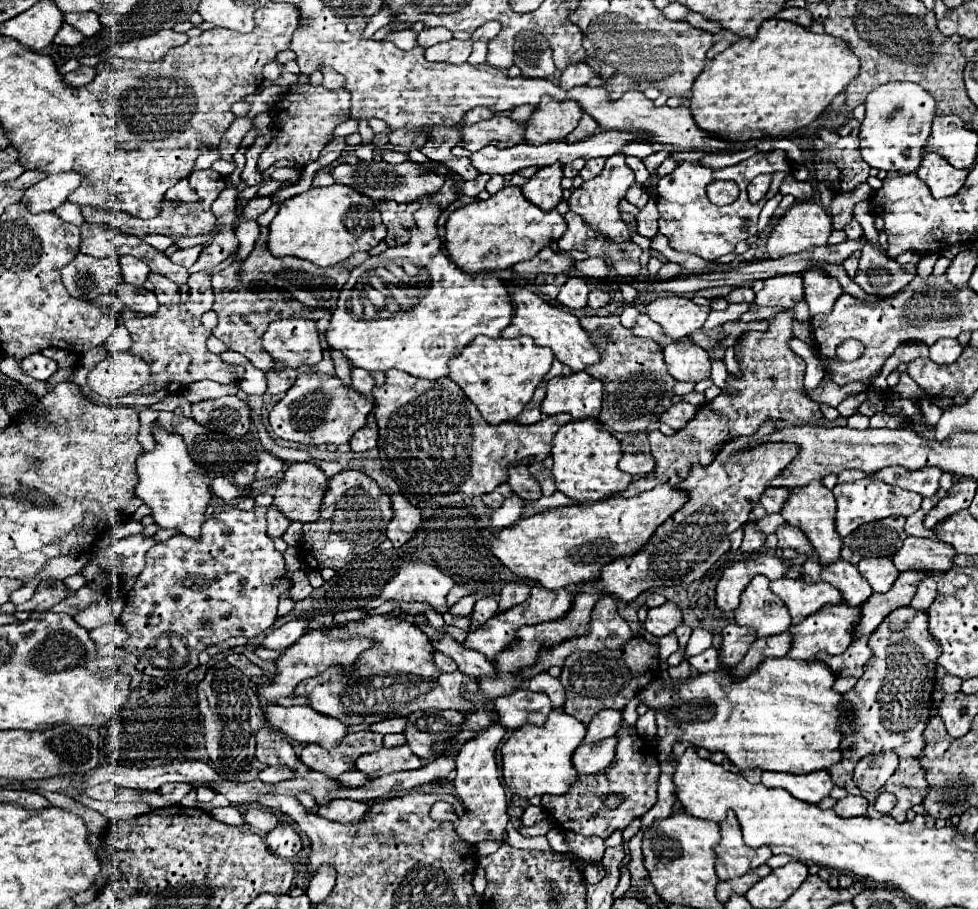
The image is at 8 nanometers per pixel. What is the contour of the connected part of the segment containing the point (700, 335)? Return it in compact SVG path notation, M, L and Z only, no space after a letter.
M722 327L698 329L698 331L688 335L690 341L694 341L698 347L702 347L702 349L706 349L710 353L710 359L718 359L718 361L722 361L724 353L726 353L726 347L722 347L722 339L724 337L726 335L724 335Z

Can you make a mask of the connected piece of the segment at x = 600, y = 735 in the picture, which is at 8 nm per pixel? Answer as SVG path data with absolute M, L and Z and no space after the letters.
M602 709L598 715L594 715L594 719L588 725L586 737L582 743L596 743L602 741L606 737L612 737L622 723L622 713L616 709Z

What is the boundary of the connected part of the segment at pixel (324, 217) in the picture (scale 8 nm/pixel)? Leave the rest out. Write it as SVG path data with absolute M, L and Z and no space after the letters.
M340 183L330 187L310 187L306 193L282 201L268 229L268 251L274 257L292 255L312 261L318 267L336 265L356 251L370 251L386 237L386 227L376 203Z

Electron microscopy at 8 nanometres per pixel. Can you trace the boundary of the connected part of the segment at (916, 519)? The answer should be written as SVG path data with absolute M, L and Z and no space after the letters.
M918 509L912 517L906 517L906 533L908 535L916 535L916 537L934 539L936 541L937 537L934 536L934 533L922 525L924 517L926 517L926 513L922 509Z

